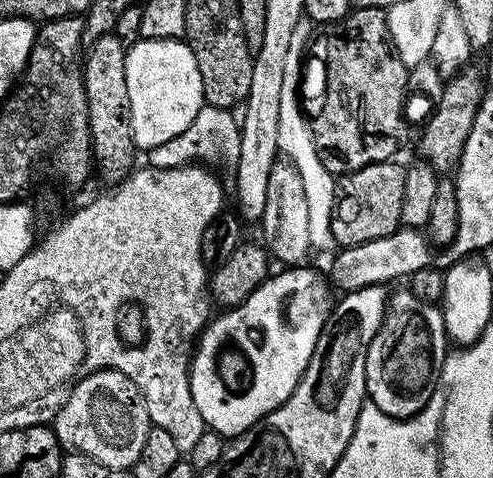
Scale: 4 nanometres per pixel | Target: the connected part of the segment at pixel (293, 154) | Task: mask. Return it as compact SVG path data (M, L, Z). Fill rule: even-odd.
M308 24L295 27L295 35L291 35L291 51L287 51L287 63L283 66L283 92L279 99L279 143L278 150L294 165L303 179L303 192L307 194L307 235L309 244L314 250L334 248L331 235L331 219L333 206L339 192L335 184L334 174L323 167L317 154L317 144L313 138L310 122L301 114L301 105L297 102L297 84L301 81L301 52L305 49L305 40L309 37Z

